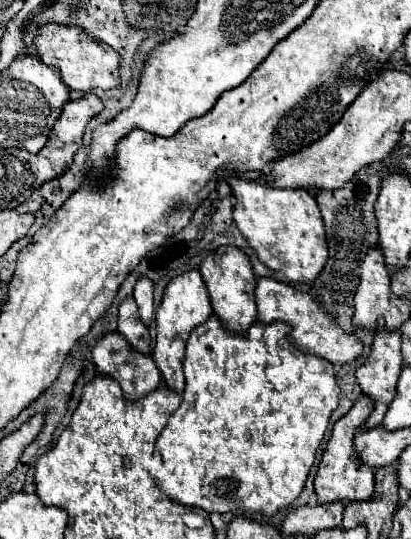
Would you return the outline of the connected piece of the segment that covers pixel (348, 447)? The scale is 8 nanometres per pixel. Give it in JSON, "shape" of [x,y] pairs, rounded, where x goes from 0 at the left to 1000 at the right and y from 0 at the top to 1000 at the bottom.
{"shape":[[[873,733],[864,751],[854,755],[854,763],[810,788],[805,814],[800,814],[791,837],[786,837],[786,852],[776,859],[776,874],[771,874],[771,885],[766,885],[766,915],[771,915],[776,933],[888,929],[908,918],[912,870],[908,866],[883,866],[883,859],[869,852],[869,840],[864,840],[864,829],[859,829],[864,800],[893,781],[903,763],[908,763],[903,737]]]}

